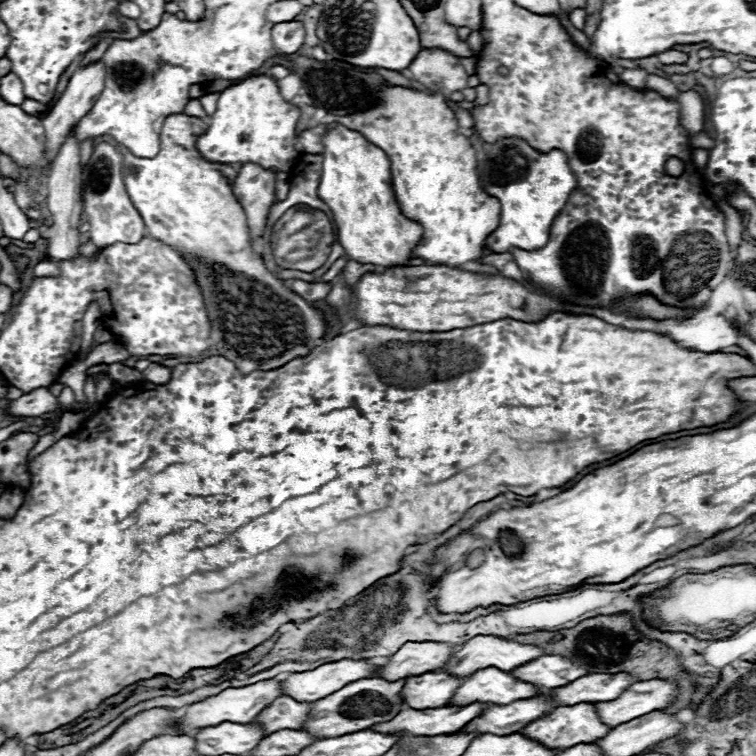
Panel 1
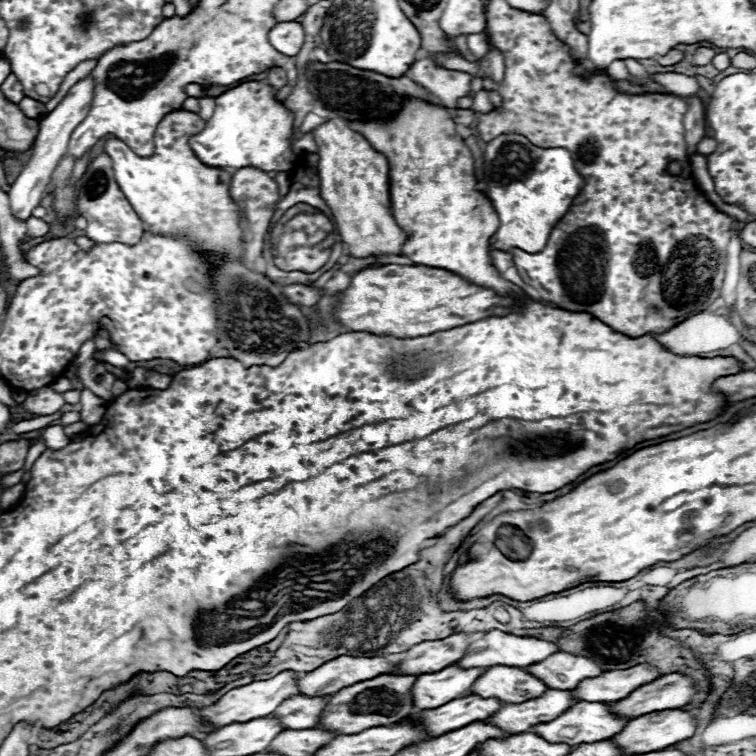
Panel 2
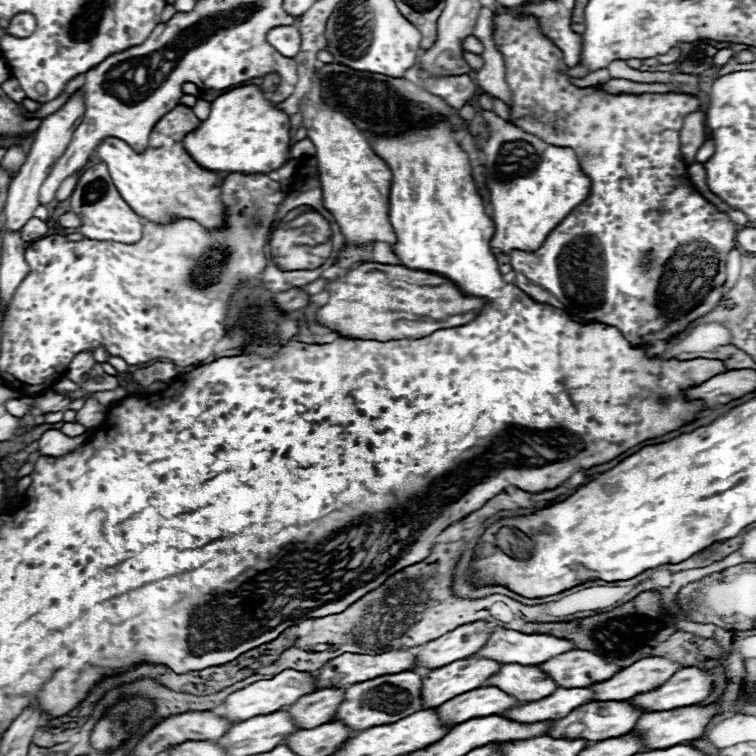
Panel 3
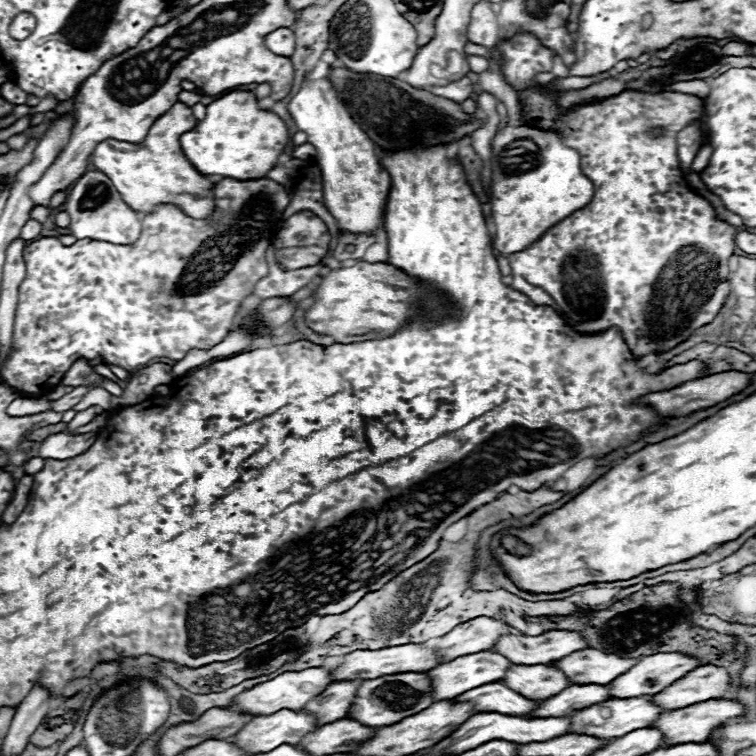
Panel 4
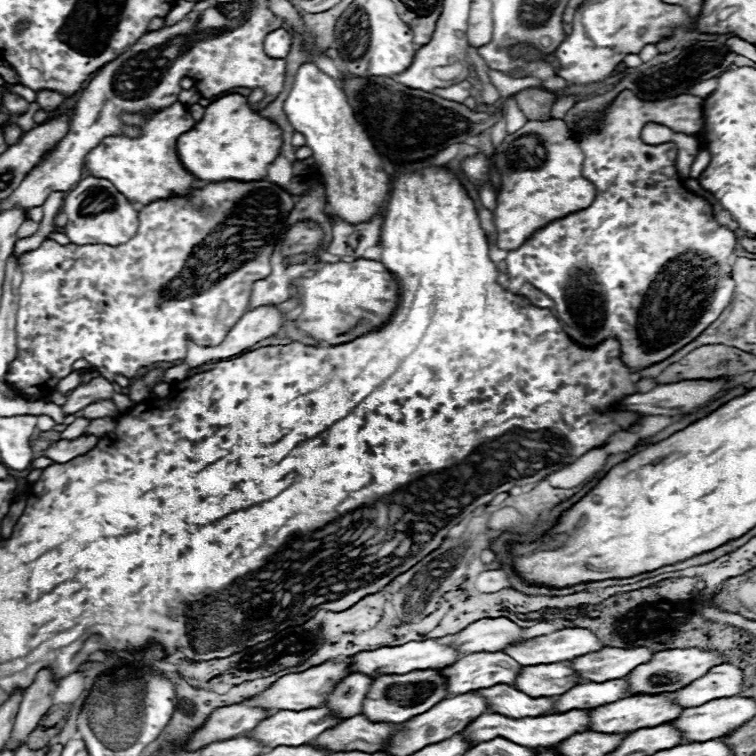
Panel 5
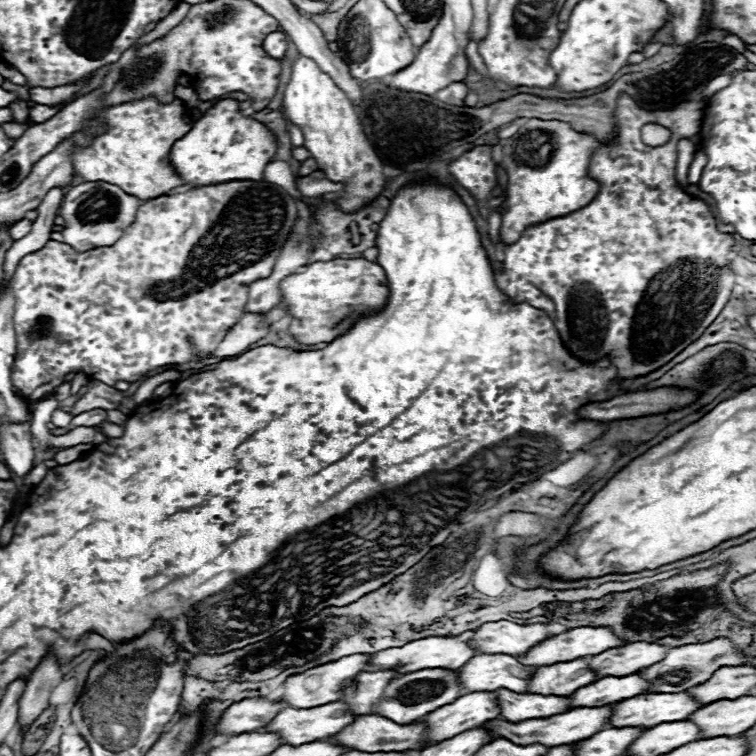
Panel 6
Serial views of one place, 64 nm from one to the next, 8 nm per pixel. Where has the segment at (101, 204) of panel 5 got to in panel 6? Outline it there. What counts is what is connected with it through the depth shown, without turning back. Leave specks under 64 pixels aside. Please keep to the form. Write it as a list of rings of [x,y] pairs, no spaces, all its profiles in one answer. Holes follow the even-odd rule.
[[[82,182],[78,186],[72,186],[62,200],[60,216],[64,218],[64,242],[72,248],[84,252],[98,246],[112,246],[120,240],[124,230],[136,220],[136,210],[142,202],[126,192],[122,192],[118,186],[108,182]]]

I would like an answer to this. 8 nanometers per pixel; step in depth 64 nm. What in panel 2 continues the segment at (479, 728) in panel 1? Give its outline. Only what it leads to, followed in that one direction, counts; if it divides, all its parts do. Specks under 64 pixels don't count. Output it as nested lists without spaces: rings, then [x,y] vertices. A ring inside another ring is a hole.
[[[548,690],[538,698],[520,702],[520,704],[504,704],[498,712],[484,718],[482,722],[494,724],[508,734],[526,732],[530,726],[538,722],[550,722],[560,716],[574,702],[570,700],[570,692],[566,690]]]

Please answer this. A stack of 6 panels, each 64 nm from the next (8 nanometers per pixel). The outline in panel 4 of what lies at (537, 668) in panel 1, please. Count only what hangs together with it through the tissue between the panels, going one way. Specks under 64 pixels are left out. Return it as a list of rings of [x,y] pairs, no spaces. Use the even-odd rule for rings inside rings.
[[[586,648],[552,662],[552,666],[562,670],[572,684],[608,684],[636,662],[638,660],[628,660],[616,654],[604,654],[600,650]]]

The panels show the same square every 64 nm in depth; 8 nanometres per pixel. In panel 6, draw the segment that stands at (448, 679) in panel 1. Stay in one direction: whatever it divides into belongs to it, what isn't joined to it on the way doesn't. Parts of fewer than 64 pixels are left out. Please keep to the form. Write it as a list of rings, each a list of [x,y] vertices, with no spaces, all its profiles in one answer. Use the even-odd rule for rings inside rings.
[[[478,654],[456,672],[464,692],[494,692],[498,688],[526,692],[528,678],[534,670],[534,666],[522,666],[508,654]]]

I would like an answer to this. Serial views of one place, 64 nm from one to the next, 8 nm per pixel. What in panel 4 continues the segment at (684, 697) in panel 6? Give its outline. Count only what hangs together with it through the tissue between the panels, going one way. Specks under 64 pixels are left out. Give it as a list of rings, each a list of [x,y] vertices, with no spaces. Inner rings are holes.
[[[642,696],[630,698],[630,700],[606,700],[606,702],[592,704],[588,708],[572,712],[570,720],[574,720],[574,732],[570,732],[570,734],[588,734],[588,736],[594,736],[600,740],[610,740],[610,738],[624,736],[626,732],[632,732],[634,728],[644,728],[644,726],[652,724],[658,718],[658,714],[662,714],[662,712],[668,712],[668,710],[654,706],[652,702],[644,700]]]

